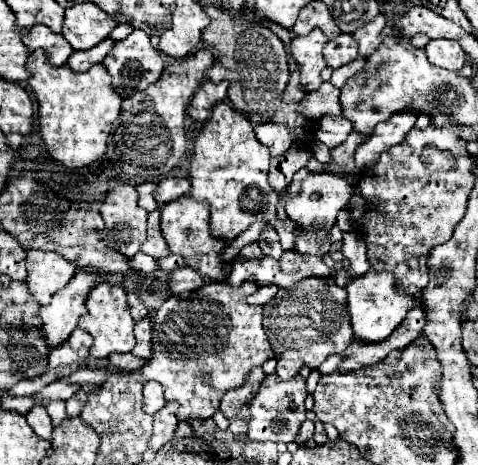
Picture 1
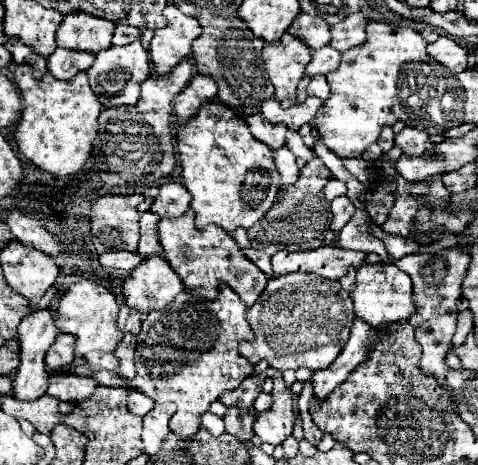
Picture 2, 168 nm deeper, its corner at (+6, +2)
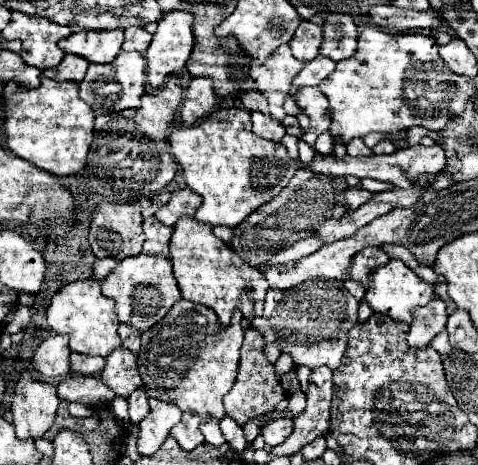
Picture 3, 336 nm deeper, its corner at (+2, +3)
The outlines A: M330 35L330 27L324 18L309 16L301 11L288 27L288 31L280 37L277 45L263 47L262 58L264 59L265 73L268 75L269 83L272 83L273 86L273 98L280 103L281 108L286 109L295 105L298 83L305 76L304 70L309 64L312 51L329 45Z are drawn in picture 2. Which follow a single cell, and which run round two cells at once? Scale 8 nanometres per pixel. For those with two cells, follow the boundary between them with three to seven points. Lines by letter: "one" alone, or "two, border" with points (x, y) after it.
A: two, border (287, 32), (299, 39), (311, 51)

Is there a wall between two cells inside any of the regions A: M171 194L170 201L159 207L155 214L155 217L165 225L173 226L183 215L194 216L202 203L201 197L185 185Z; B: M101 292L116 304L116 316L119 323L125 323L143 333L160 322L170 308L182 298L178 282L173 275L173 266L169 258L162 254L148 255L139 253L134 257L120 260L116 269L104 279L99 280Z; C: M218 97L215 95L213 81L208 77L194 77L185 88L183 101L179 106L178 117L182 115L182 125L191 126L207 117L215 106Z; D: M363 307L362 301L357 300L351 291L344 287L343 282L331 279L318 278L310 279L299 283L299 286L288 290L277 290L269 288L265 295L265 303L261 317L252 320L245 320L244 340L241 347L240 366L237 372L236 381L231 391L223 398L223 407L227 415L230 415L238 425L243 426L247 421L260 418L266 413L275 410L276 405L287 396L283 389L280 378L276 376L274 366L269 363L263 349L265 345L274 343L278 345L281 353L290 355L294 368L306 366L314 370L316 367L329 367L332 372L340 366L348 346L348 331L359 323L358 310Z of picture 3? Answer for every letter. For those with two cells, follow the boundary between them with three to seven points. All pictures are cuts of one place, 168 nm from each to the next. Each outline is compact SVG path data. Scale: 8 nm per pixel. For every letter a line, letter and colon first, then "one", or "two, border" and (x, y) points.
A: one
B: one
C: one
D: two, border (249, 320), (248, 324), (262, 335), (265, 344)

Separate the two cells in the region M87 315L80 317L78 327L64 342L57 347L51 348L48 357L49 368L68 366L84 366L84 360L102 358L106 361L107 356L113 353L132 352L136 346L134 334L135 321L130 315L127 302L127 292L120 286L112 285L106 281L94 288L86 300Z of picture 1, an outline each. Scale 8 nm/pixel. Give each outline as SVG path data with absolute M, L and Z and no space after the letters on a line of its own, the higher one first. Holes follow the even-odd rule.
M101 281L90 292L89 298L86 300L86 307L87 315L80 317L78 327L81 330L86 330L87 334L93 338L92 347L90 347L90 359L102 358L103 361L106 361L107 356L113 353L131 353L136 346L135 321L130 315L127 292L120 286Z
M80 327L74 329L64 342L57 347L51 348L48 357L49 368L59 368L68 366L84 366L84 360L90 360L90 347L92 347L93 338L87 334L86 330Z

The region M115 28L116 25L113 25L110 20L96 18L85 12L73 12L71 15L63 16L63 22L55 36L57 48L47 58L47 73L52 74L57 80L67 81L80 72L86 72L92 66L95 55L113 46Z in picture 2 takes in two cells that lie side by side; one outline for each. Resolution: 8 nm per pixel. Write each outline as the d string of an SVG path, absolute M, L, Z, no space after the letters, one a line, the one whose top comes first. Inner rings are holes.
M73 12L63 16L55 36L56 47L99 55L113 46L115 28L116 25L110 20L96 18L85 12Z
M56 48L47 58L47 73L52 74L57 80L70 80L80 72L90 69L95 60L95 55L88 52L69 51Z

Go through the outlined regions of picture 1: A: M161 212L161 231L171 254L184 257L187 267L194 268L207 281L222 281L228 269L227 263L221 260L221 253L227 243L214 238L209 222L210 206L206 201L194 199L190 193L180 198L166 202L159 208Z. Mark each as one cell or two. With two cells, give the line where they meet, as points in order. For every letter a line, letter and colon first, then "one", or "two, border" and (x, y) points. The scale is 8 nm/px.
A: one

